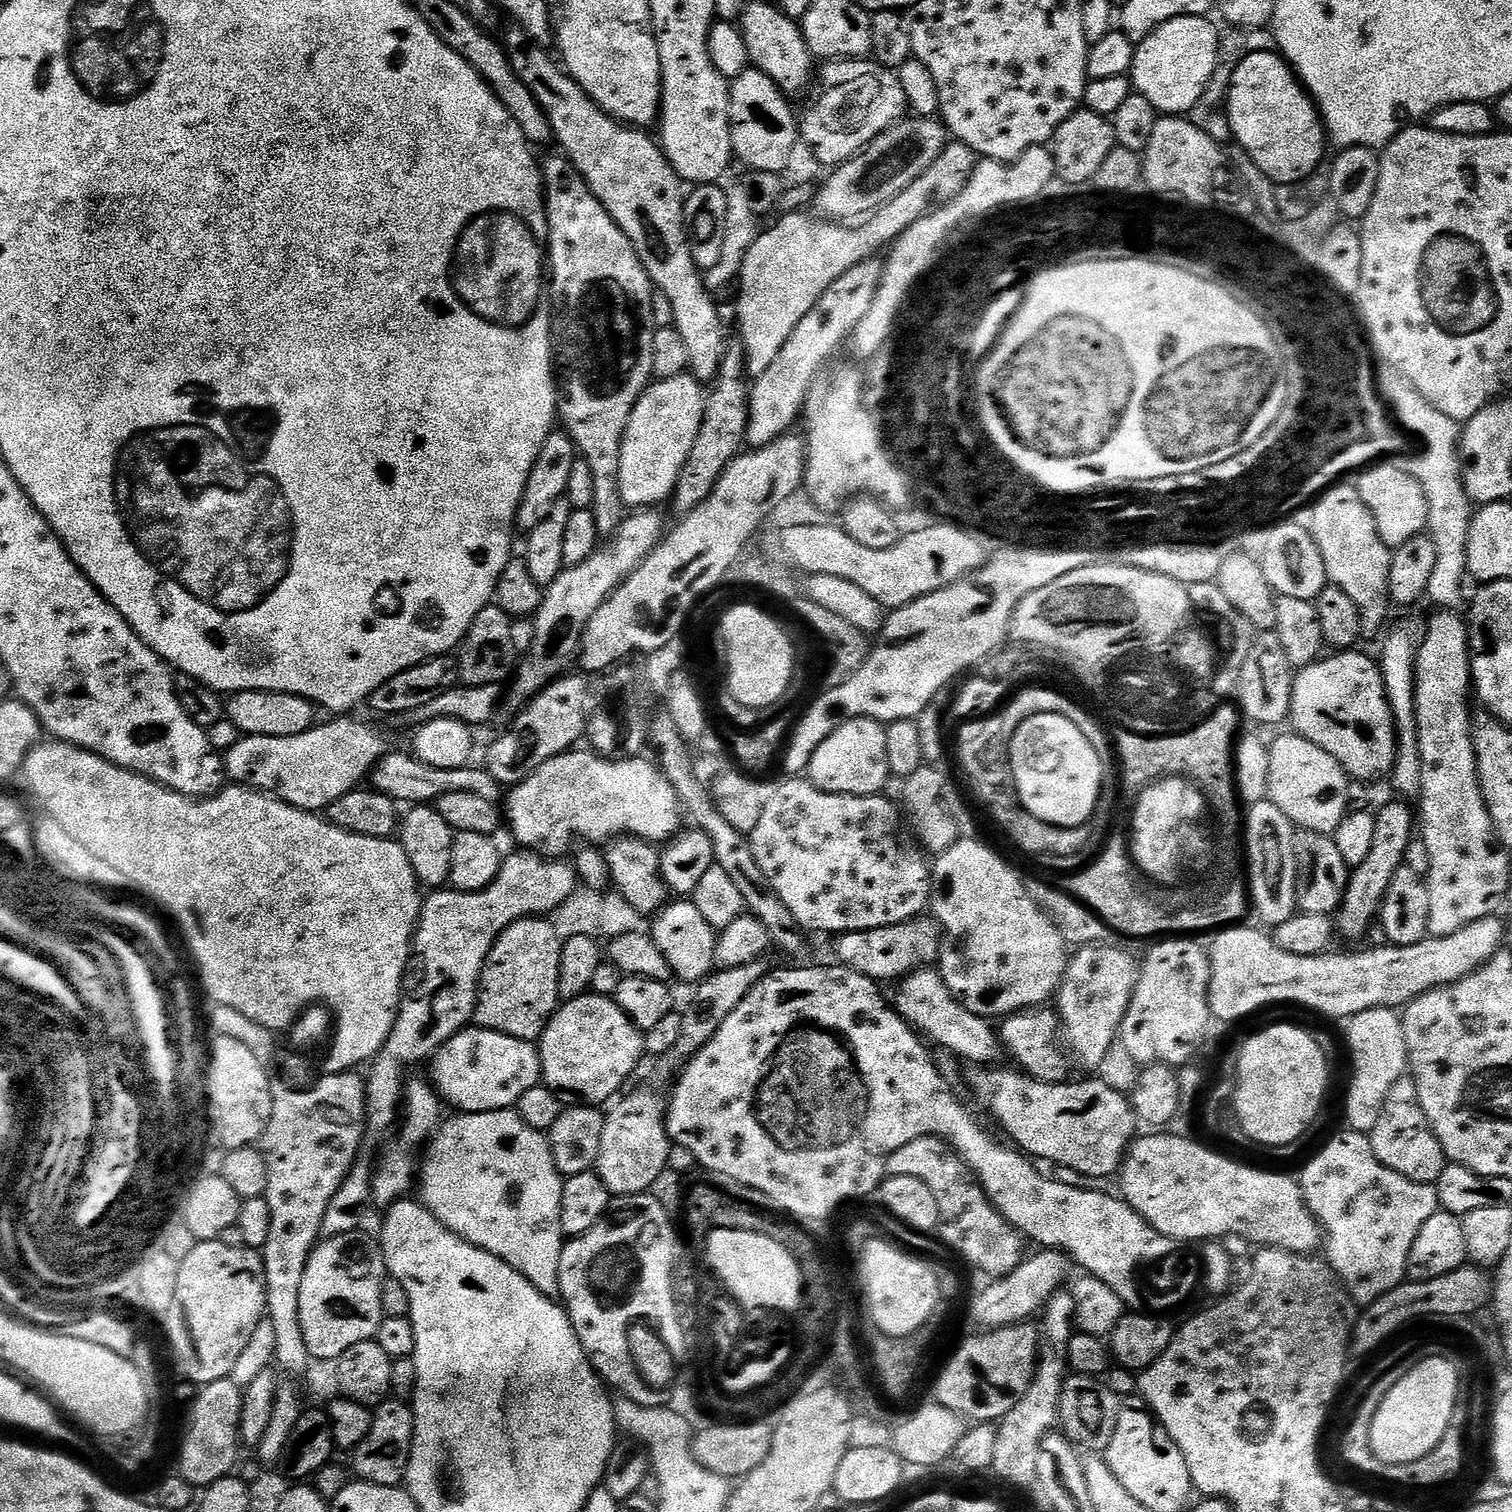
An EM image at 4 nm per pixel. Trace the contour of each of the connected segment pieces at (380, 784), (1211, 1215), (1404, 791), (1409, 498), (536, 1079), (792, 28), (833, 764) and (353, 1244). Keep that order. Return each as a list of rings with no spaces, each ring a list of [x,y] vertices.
[[[392,750],[372,767],[370,784],[375,791],[386,794],[391,800],[395,800],[404,806],[431,805],[446,794],[454,794],[455,792],[475,794],[478,798],[486,798],[486,802],[494,802],[499,805],[502,800],[500,783],[488,773],[487,768],[483,766],[472,767],[465,766],[454,770],[442,770],[438,766],[430,766],[426,762],[422,762],[411,751],[396,752],[396,750]]]
[[[1148,1134],[1152,1136],[1141,1135],[1139,1138],[1133,1139],[1126,1155],[1124,1163],[1120,1165],[1118,1173],[1118,1181],[1120,1180],[1119,1195],[1127,1204],[1142,1218],[1146,1220],[1162,1235],[1168,1235],[1172,1239],[1178,1239],[1181,1242],[1187,1240],[1200,1240],[1199,1242],[1218,1242],[1223,1236],[1241,1236],[1246,1238],[1249,1245],[1259,1246],[1260,1248],[1281,1248],[1287,1252],[1297,1252],[1303,1256],[1315,1253],[1322,1244],[1322,1233],[1320,1223],[1314,1219],[1311,1210],[1306,1206],[1304,1195],[1300,1189],[1299,1183],[1295,1179],[1292,1180],[1288,1176],[1283,1176],[1280,1172],[1263,1172],[1260,1168],[1247,1168],[1244,1164],[1239,1164],[1236,1160],[1231,1160],[1228,1156],[1219,1156],[1216,1152],[1211,1152],[1208,1148],[1203,1148],[1196,1140],[1187,1140],[1184,1136],[1164,1136],[1168,1134]]]
[[[1396,628],[1384,640],[1384,649],[1378,655],[1384,693],[1392,711],[1392,722],[1396,725],[1396,761],[1390,773],[1392,788],[1404,802],[1416,802],[1420,798],[1422,782],[1422,754],[1418,746],[1416,725],[1416,650],[1418,644],[1404,628]]]
[[[1380,462],[1375,466],[1365,467],[1355,477],[1357,480],[1354,480],[1354,487],[1366,510],[1370,510],[1382,542],[1389,550],[1394,550],[1402,546],[1402,542],[1410,542],[1410,538],[1421,535],[1427,529],[1428,503],[1424,491],[1418,486],[1418,482],[1414,482],[1412,473],[1405,472],[1399,463],[1388,463],[1392,462]]]
[[[469,1026],[464,1028],[458,1034],[454,1034],[446,1043],[437,1050],[435,1056],[431,1057],[430,1065],[432,1064],[432,1076],[430,1075],[430,1083],[437,1092],[440,1093],[440,1099],[449,1109],[455,1110],[460,1114],[467,1114],[469,1112],[503,1112],[505,1110],[515,1109],[518,1098],[522,1098],[522,1094],[526,1094],[526,1090],[530,1090],[538,1083],[541,1083],[542,1077],[540,1075],[540,1050],[533,1041],[519,1040],[513,1036],[507,1036],[501,1032],[495,1032],[489,1028],[478,1028]]]
[[[775,3],[752,4],[743,9],[738,27],[744,34],[749,61],[777,84],[781,92],[800,92],[812,80],[814,57],[808,51],[801,25],[782,14]]]
[[[850,720],[818,750],[814,750],[814,758],[810,762],[806,776],[815,788],[824,792],[840,792],[844,796],[875,796],[888,783],[890,775],[886,762],[885,725],[879,720]]]
[[[363,1231],[347,1232],[341,1236],[330,1236],[321,1239],[312,1249],[302,1274],[302,1294],[298,1294],[298,1314],[302,1322],[302,1338],[306,1338],[309,1357],[313,1361],[340,1359],[350,1346],[358,1342],[375,1340],[382,1326],[385,1315],[382,1310],[382,1286],[386,1279],[384,1255],[375,1239],[363,1236]]]

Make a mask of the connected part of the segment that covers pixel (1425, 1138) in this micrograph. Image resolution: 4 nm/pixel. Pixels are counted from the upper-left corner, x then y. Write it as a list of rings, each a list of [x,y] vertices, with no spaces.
[[[1411,1075],[1400,1076],[1398,1082],[1390,1086],[1389,1092],[1386,1093],[1386,1102],[1382,1102],[1382,1114],[1378,1114],[1378,1122],[1374,1122],[1370,1139],[1378,1162],[1394,1170],[1394,1174],[1410,1178],[1410,1182],[1435,1184],[1438,1174],[1442,1174],[1446,1157],[1418,1102],[1418,1086]]]

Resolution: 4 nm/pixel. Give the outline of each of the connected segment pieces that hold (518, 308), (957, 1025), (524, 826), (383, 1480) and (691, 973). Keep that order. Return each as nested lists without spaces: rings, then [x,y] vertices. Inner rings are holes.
[[[480,208],[480,212],[472,212],[460,224],[456,240],[452,240],[444,276],[448,276],[448,292],[456,296],[456,304],[488,328],[524,332],[540,316],[540,308],[544,308],[544,316],[552,316],[548,236],[536,236],[532,220],[516,208]]]
[[[939,971],[911,972],[899,981],[897,988],[900,989],[896,992],[894,1007],[900,1017],[911,1024],[921,1037],[964,1060],[969,1060],[969,1065],[972,1066],[996,1066],[1001,1063],[1002,1045],[997,1029],[993,1025],[991,1028],[988,1025],[991,1023],[985,1017],[974,1014],[961,1000],[957,1000],[940,977]]]
[[[573,750],[564,752],[560,756],[550,758],[542,766],[538,766],[538,770],[534,770],[534,774],[530,774],[523,782],[515,785],[515,787],[509,791],[512,792],[509,796],[507,793],[506,804],[508,800],[508,812],[506,808],[506,824],[507,827],[508,824],[512,827],[512,836],[520,843],[517,845],[519,845],[521,849],[534,852],[537,856],[543,856],[545,858],[564,858],[567,857],[566,854],[568,851],[570,851],[569,853],[573,851],[572,843],[574,843],[576,839],[584,840],[580,842],[587,842],[592,846],[600,846],[605,842],[615,841],[617,838],[635,836],[637,840],[647,840],[650,844],[660,846],[665,842],[671,841],[673,837],[681,831],[682,825],[680,825],[680,818],[682,819],[682,809],[679,799],[676,797],[675,788],[651,759],[650,761],[640,760],[644,758],[624,758],[628,760],[616,760],[620,758],[609,758],[607,755],[597,754],[592,750],[587,750],[588,752],[580,751],[581,750]]]
[[[389,1398],[384,1401],[383,1404],[375,1405],[374,1411],[372,1413],[372,1425],[370,1426],[370,1434],[366,1434],[366,1438],[364,1441],[359,1444],[358,1447],[354,1449],[354,1455],[356,1456],[352,1460],[351,1467],[354,1469],[356,1467],[356,1472],[361,1481],[365,1484],[377,1484],[378,1486],[390,1486],[391,1488],[395,1488],[397,1486],[403,1485],[405,1483],[406,1477],[408,1475],[408,1463],[410,1462],[410,1454],[412,1453],[412,1439],[414,1438],[414,1434],[416,1433],[416,1413],[413,1412],[411,1403],[405,1402],[403,1400],[398,1400],[395,1398]]]
[[[676,898],[655,913],[651,921],[650,935],[653,942],[662,950],[666,962],[670,962],[672,975],[678,981],[685,980],[689,986],[695,986],[701,980],[711,976],[716,968],[717,929],[706,922],[706,917],[698,911],[698,906],[691,899]]]

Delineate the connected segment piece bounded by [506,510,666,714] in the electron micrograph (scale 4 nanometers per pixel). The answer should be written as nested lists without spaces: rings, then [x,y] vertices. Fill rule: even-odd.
[[[636,510],[631,514],[625,515],[624,520],[621,522],[620,527],[616,529],[616,535],[611,537],[603,546],[597,547],[597,550],[594,554],[590,554],[590,558],[586,558],[586,562],[582,562],[578,566],[574,566],[573,568],[565,567],[564,571],[560,573],[560,577],[553,582],[553,584],[547,585],[544,600],[540,603],[540,608],[535,614],[535,622],[536,622],[536,633],[534,634],[534,646],[531,650],[526,653],[523,653],[522,659],[519,661],[518,667],[514,673],[514,679],[511,681],[512,689],[507,689],[506,692],[506,708],[508,704],[508,708],[510,710],[509,713],[515,714],[520,711],[520,709],[524,708],[527,704],[529,704],[536,695],[538,695],[541,690],[547,686],[547,684],[553,684],[555,680],[561,679],[569,671],[568,667],[573,667],[574,661],[577,659],[580,643],[582,642],[582,638],[584,637],[584,631],[586,630],[586,626],[590,622],[590,618],[594,618],[594,613],[598,611],[598,606],[602,606],[602,602],[606,602],[608,597],[611,596],[613,590],[625,580],[632,573],[641,562],[643,562],[649,554],[653,552],[653,550],[660,545],[661,540],[664,539],[666,535],[666,527],[664,528],[664,520],[659,516],[659,511],[656,510]]]

